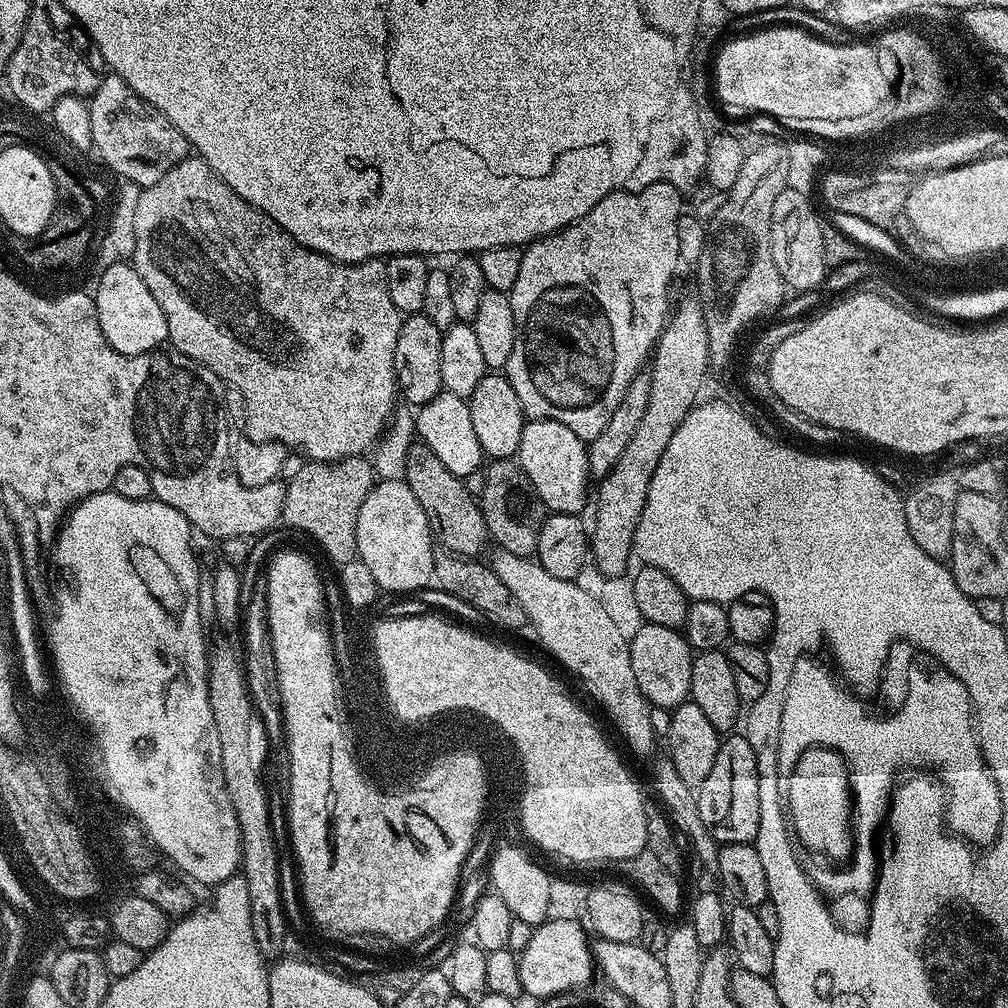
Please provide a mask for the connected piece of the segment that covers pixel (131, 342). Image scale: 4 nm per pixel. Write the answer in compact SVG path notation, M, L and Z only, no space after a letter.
M119 262L108 267L101 283L102 317L104 337L114 349L127 356L143 356L145 352L155 352L168 339L166 318L162 314L162 306L154 302L154 294L146 290L146 282L138 274L131 263Z

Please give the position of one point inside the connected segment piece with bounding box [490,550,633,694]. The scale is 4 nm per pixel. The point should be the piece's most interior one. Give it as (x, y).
(581, 636)

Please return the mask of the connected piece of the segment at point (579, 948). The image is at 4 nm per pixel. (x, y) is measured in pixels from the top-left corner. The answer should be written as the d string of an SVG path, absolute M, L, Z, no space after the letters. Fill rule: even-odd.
M546 919L544 923L533 927L530 942L526 950L518 954L520 969L520 986L523 995L545 998L564 993L571 987L589 982L593 979L594 956L590 944L584 938L585 925L579 919L556 921Z

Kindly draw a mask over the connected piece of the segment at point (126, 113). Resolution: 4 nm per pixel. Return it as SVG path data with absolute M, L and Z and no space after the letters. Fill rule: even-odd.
M108 74L98 90L93 92L88 105L92 147L109 164L120 180L138 184L141 189L154 186L166 170L182 162L190 154L190 145L178 129L154 106L150 106L122 77Z

